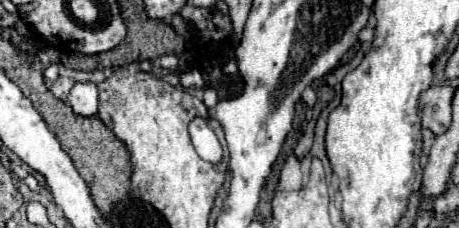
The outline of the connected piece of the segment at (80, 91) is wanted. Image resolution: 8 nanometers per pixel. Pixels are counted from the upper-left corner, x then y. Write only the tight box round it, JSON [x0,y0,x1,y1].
[67,83,97,117]

